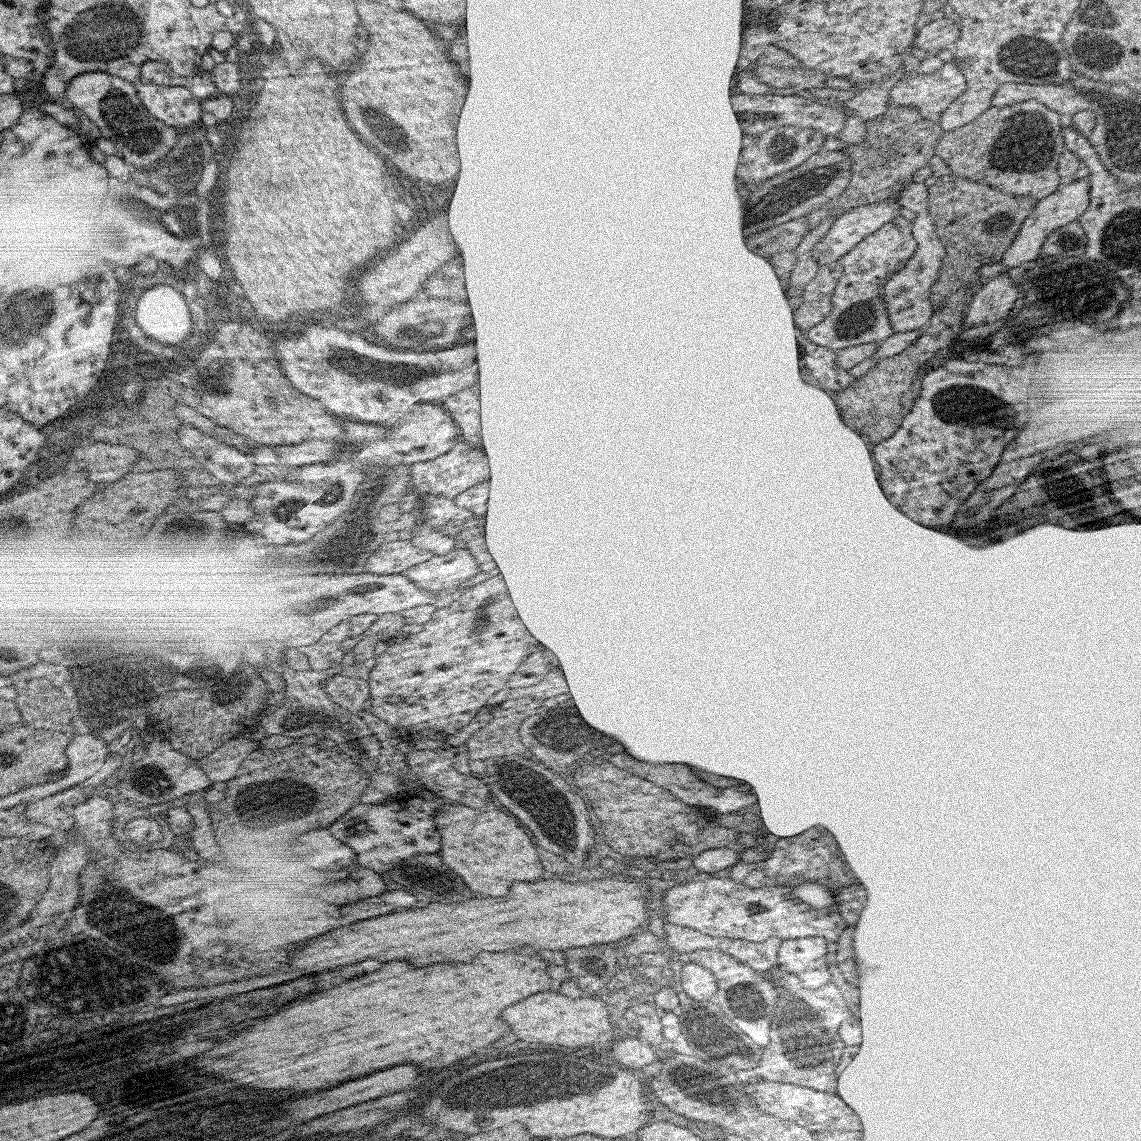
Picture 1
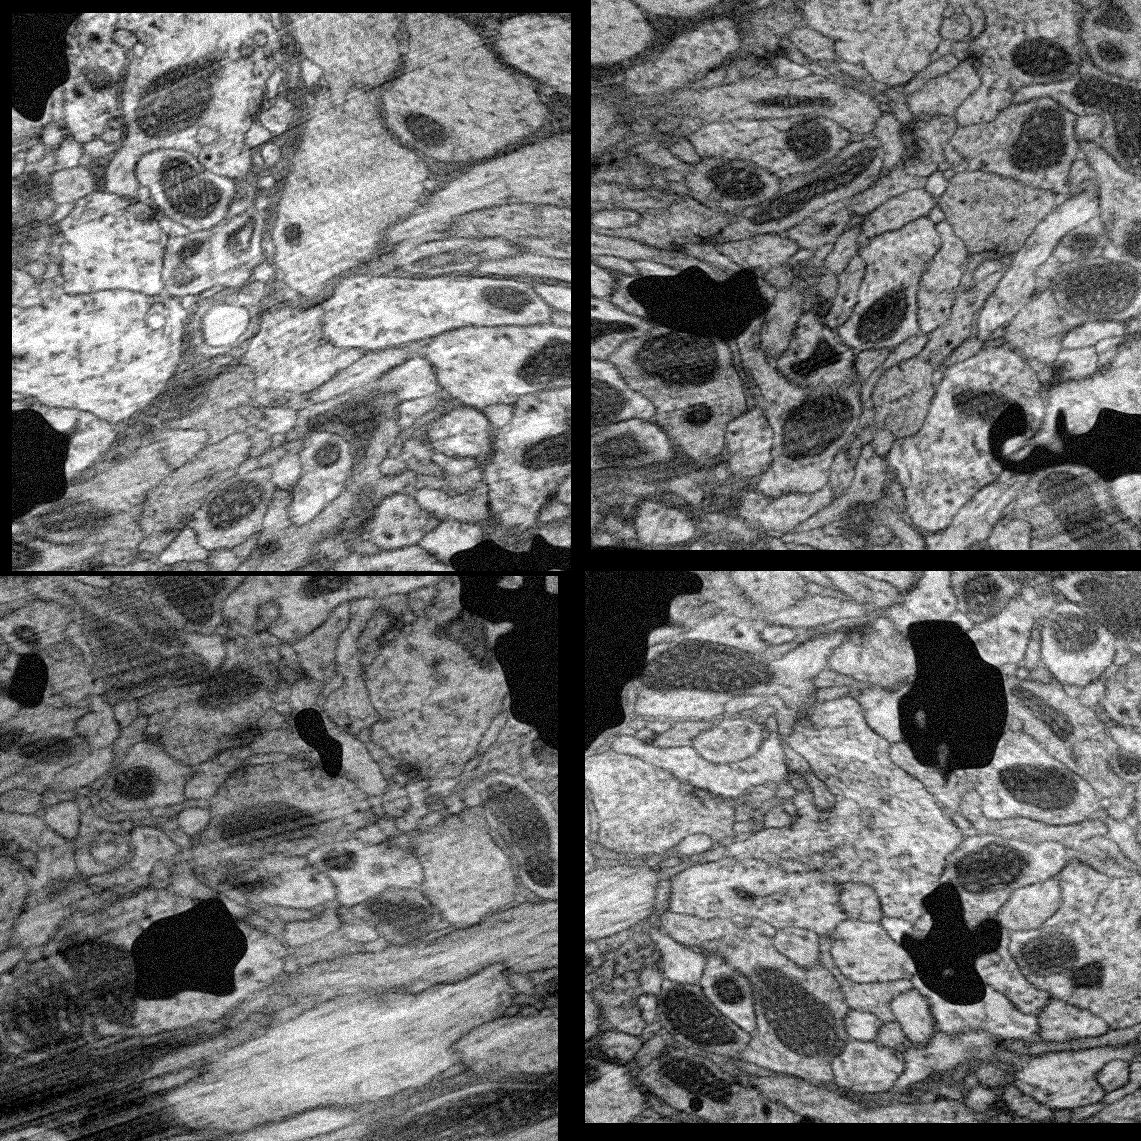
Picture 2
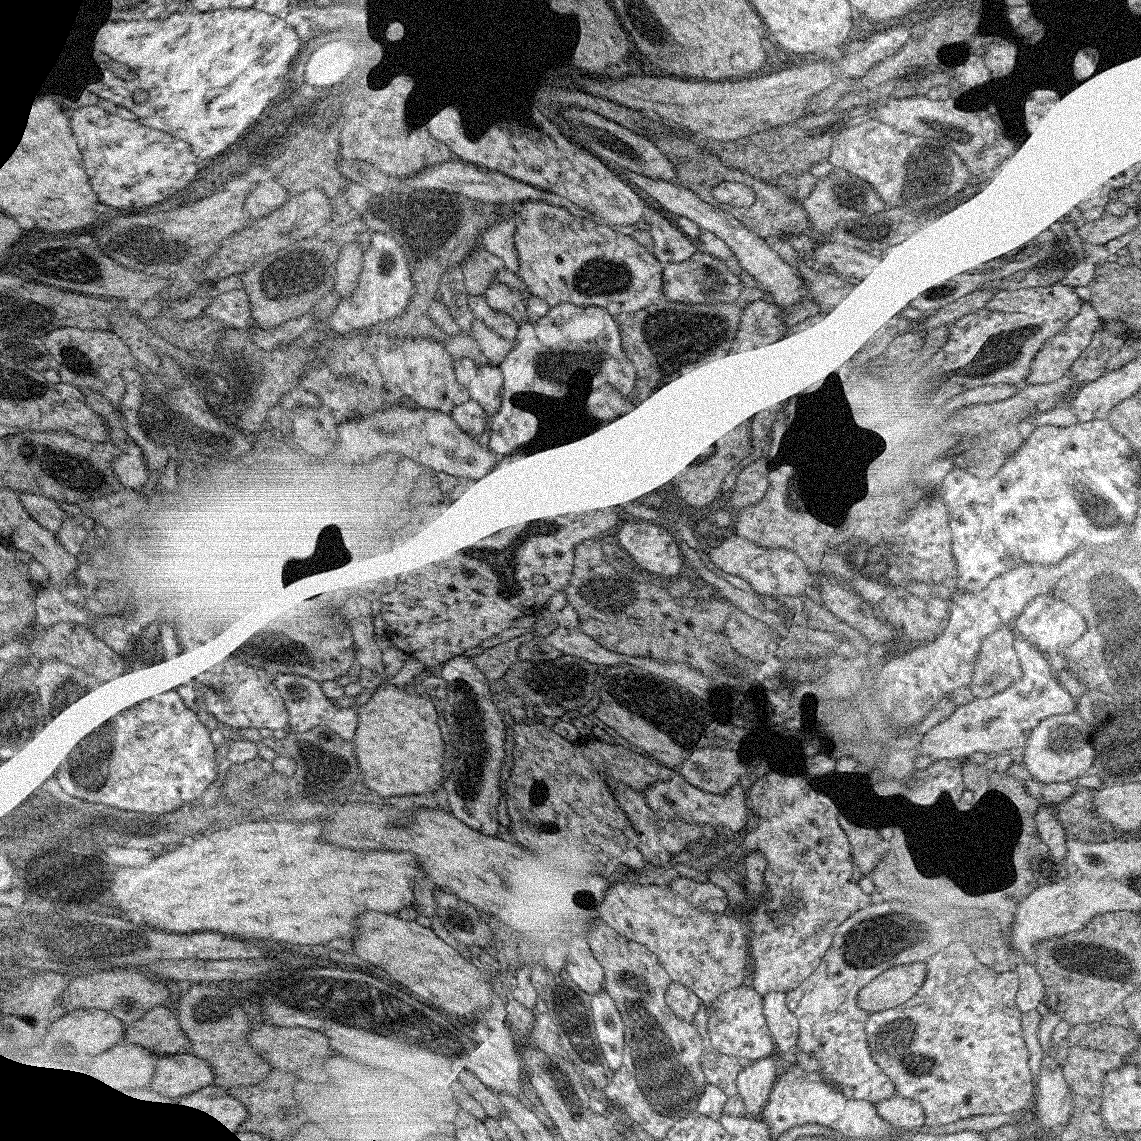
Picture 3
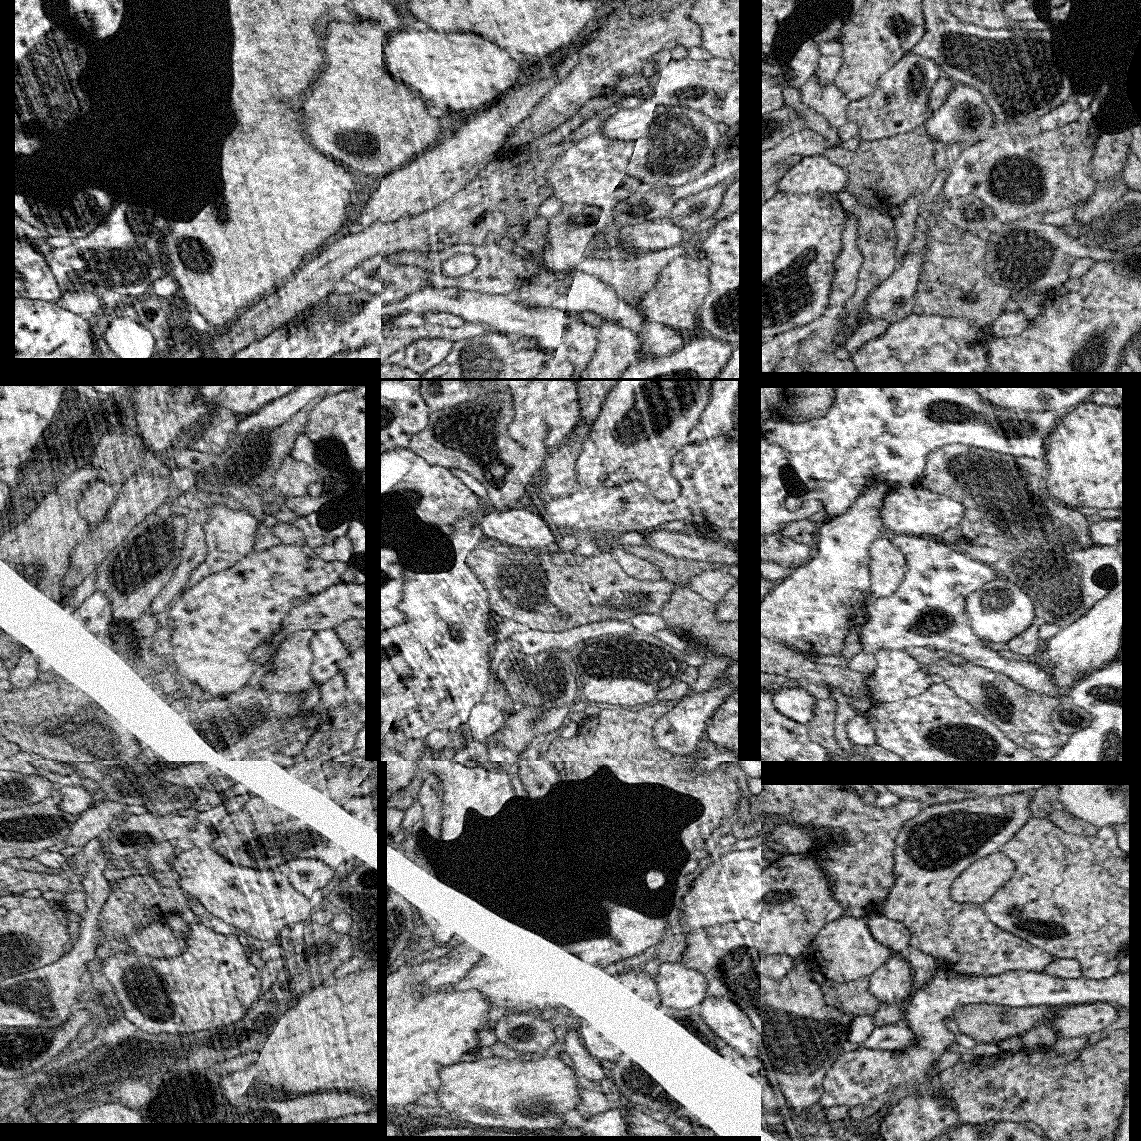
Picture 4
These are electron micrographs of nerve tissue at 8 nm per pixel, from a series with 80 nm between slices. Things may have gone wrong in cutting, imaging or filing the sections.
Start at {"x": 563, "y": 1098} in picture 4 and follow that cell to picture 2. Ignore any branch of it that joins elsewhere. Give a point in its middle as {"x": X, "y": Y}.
{"x": 538, "y": 1044}

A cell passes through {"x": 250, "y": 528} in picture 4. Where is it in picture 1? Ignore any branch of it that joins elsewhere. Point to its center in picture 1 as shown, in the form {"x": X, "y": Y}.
{"x": 416, "y": 434}

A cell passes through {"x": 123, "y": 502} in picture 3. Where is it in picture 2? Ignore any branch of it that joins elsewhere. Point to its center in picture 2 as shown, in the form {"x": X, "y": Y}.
{"x": 88, "y": 771}

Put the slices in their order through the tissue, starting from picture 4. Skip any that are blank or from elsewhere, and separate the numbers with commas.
4, 3, 2, 1

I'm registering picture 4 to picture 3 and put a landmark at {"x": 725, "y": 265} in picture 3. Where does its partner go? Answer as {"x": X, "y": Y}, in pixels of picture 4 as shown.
{"x": 475, "y": 339}

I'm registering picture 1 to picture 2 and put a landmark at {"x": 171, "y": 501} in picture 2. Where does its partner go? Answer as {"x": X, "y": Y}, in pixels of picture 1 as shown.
{"x": 117, "y": 522}

